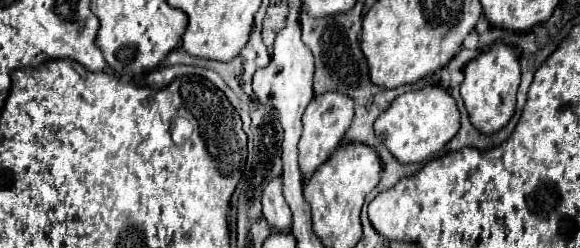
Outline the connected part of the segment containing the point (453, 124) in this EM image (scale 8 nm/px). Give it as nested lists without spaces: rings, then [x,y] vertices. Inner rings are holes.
[[[426,86],[422,90],[406,92],[398,96],[374,122],[376,136],[386,144],[386,148],[404,164],[422,162],[430,154],[444,148],[460,130],[460,112],[456,100],[442,86]]]

